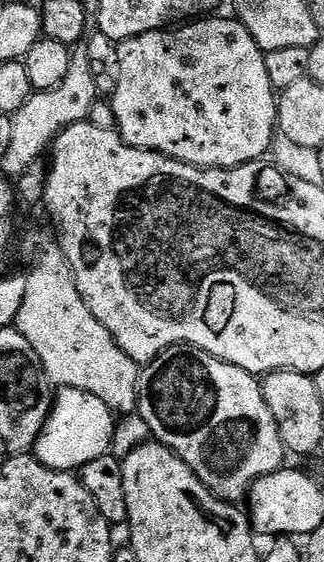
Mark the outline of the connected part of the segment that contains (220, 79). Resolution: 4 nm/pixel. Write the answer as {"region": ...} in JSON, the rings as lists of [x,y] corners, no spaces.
{"region":[[[207,16],[201,20],[190,20],[177,28],[164,30],[153,30],[147,34],[141,34],[135,38],[121,43],[118,50],[118,83],[114,86],[114,99],[110,106],[114,109],[113,125],[122,137],[132,148],[151,150],[157,154],[163,154],[169,158],[180,160],[189,166],[202,166],[206,170],[231,170],[233,166],[243,166],[249,162],[258,162],[266,154],[270,141],[276,138],[276,123],[278,120],[278,103],[276,91],[268,80],[268,68],[266,67],[266,56],[264,51],[258,47],[256,40],[244,28],[237,17],[218,18],[219,16]]]}

